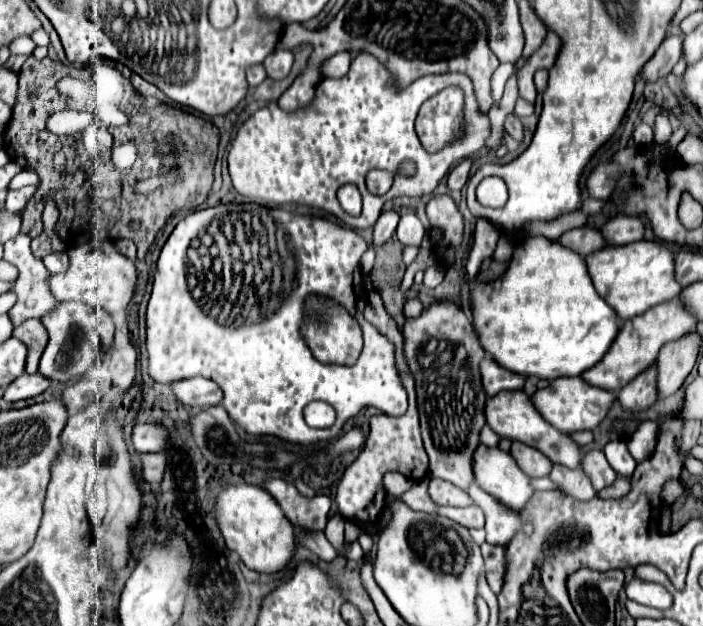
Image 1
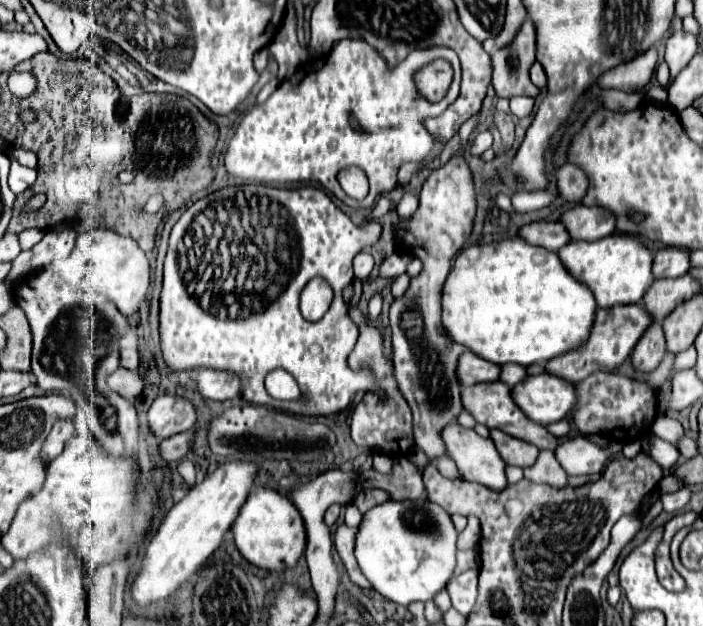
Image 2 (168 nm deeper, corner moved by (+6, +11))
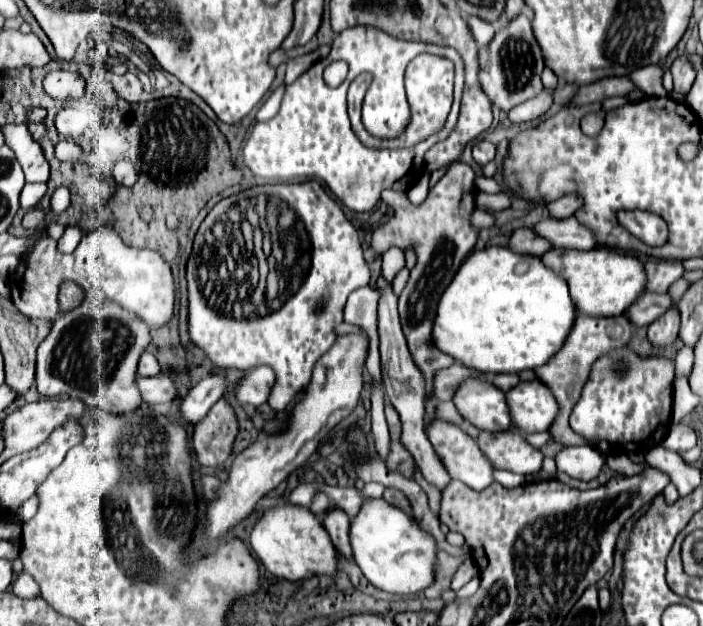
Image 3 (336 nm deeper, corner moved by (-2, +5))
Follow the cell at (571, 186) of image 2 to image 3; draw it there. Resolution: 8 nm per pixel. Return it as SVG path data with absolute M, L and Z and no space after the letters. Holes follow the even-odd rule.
M568 193L568 195L562 195L560 199L548 203L550 215L556 217L556 219L570 217L570 215L574 215L580 207L582 207L582 197L580 197L578 193Z

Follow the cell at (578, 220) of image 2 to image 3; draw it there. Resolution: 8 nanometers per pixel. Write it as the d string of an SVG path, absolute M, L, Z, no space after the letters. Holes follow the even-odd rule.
M574 215L566 219L546 219L534 227L536 233L552 239L556 247L564 249L594 249L598 245L596 235L582 225Z

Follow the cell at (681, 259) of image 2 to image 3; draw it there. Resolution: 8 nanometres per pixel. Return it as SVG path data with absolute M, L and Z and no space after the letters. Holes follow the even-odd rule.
M648 261L648 291L660 293L668 291L670 285L684 275L684 267L680 261Z

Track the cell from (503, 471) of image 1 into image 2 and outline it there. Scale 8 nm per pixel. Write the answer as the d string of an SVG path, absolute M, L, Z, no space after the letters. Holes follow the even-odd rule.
M458 423L446 425L442 429L442 437L444 437L444 445L448 449L448 457L456 463L462 479L472 481L472 483L480 483L484 487L490 487L494 491L502 491L508 481L506 481L506 463L502 461L502 457L498 455L494 443L490 439L482 439L478 433L474 433L472 429L464 429Z

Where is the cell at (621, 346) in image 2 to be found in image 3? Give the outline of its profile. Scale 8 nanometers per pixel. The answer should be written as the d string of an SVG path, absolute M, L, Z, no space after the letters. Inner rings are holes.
M582 313L576 317L576 327L572 327L572 335L568 337L568 343L564 343L564 351L560 351L560 355L554 355L544 367L536 369L538 379L544 381L544 385L556 395L556 399L560 403L560 419L550 427L554 441L558 441L562 445L588 445L588 441L584 437L580 437L578 433L574 433L570 429L570 425L568 425L570 411L576 405L576 401L580 399L582 387L588 381L590 369L596 363L596 359L600 359L602 355L608 355L612 349L626 347L632 341L632 335L634 335L634 329L632 329L632 321L628 319L628 315L592 317L592 315Z

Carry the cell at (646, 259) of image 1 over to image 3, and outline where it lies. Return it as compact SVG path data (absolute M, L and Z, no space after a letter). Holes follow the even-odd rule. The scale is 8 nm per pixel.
M596 247L590 251L574 249L552 249L548 255L542 255L544 263L552 267L560 277L566 279L570 287L572 301L580 313L588 315L624 315L632 303L646 291L646 269L644 263L634 257L620 253L610 247Z

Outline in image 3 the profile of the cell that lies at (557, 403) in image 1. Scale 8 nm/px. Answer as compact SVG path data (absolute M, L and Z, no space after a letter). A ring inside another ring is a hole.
M522 381L506 393L512 423L522 433L548 431L558 417L558 401L542 381Z

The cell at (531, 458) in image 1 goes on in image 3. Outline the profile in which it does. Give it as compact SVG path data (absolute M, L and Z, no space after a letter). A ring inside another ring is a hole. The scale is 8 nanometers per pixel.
M482 431L478 445L496 469L506 469L520 475L534 475L542 469L540 449L532 447L518 431Z

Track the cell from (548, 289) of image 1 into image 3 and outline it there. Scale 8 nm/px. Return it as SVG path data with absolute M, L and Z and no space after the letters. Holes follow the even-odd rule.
M486 247L472 251L462 263L460 271L444 291L436 313L436 327L432 337L440 351L452 355L456 361L482 371L482 373L520 373L524 369L536 369L548 363L566 343L578 309L572 303L568 285L540 257L514 253L510 247Z

